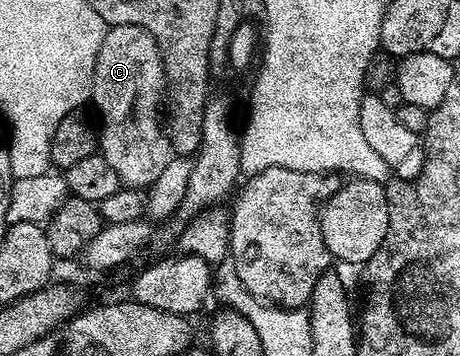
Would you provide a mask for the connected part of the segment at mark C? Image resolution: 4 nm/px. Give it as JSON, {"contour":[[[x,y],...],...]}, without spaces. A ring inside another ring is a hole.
{"contour":[[[111,26],[104,34],[95,57],[92,103],[98,109],[98,149],[113,166],[120,182],[136,190],[150,187],[174,157],[174,148],[162,122],[162,106],[166,91],[164,62],[150,32],[140,26]]]}

